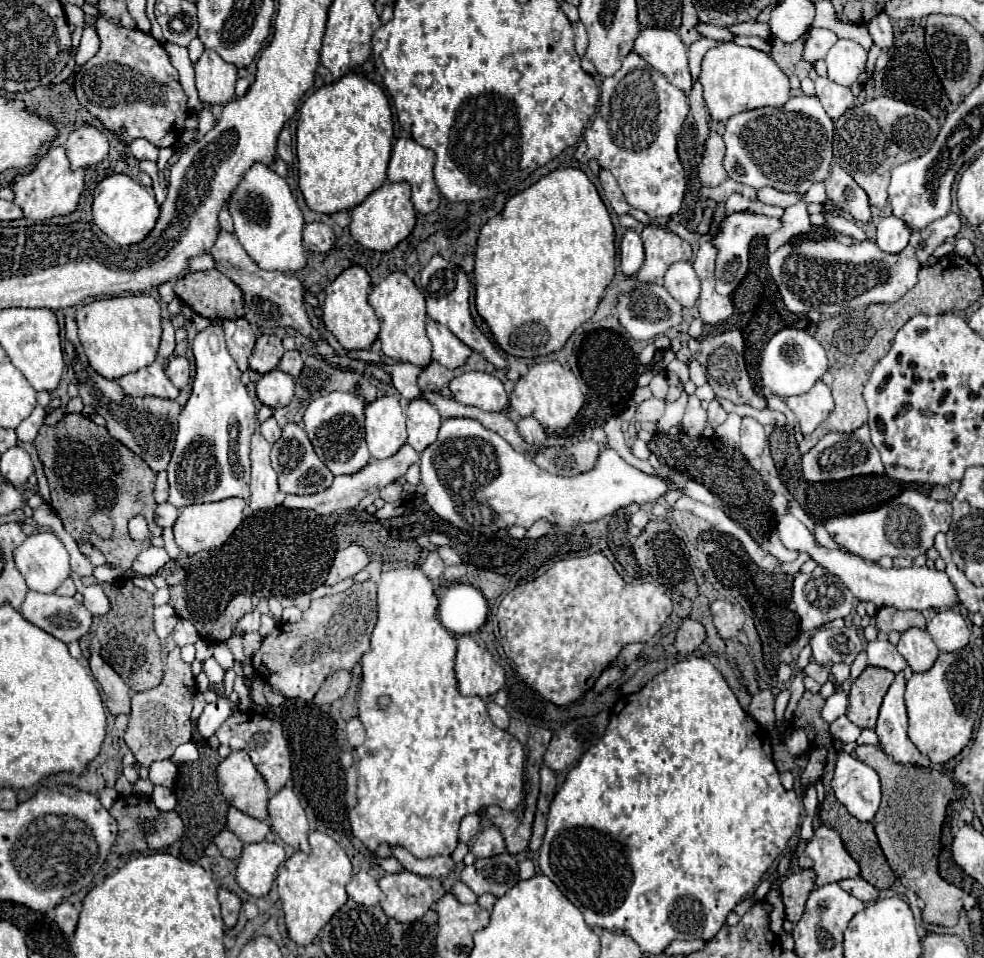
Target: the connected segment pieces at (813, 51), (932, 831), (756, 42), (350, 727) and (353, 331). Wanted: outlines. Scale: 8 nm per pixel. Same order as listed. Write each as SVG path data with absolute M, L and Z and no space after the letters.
M811 29L809 37L805 41L805 49L803 49L803 57L809 63L815 63L819 59L825 59L829 47L837 41L837 35L829 29Z
M859 745L855 753L863 763L873 767L881 777L883 801L873 819L873 827L879 845L891 869L897 873L899 881L925 901L923 923L945 925L945 927L957 925L959 913L963 909L963 891L943 881L938 871L941 825L949 801L957 797L953 781L947 775L929 767L895 763L881 747L875 745Z
M733 37L731 43L737 43L737 45L749 45L749 47L753 47L753 49L771 53L771 41L769 41L769 39L763 39L763 37Z
M353 717L349 723L347 723L347 741L349 745L355 749L359 747L363 741L365 741L365 729L361 725L361 721L357 717Z
M361 267L345 269L329 287L325 287L325 303L323 303L323 323L335 335L339 345L347 351L371 349L379 333L379 321L375 317L373 307L367 303L369 291L369 275Z

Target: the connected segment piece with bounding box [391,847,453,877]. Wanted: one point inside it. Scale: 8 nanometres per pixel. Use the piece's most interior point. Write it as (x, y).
(438, 866)

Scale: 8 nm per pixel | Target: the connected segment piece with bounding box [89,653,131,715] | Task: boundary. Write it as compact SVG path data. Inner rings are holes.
M97 653L89 657L89 667L93 671L93 677L99 681L103 689L105 705L111 711L111 715L121 715L121 713L129 715L131 697L129 697L129 687L125 685L125 681Z

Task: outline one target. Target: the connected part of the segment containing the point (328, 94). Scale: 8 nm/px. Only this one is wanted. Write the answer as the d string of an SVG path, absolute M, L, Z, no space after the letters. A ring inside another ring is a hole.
M351 73L309 95L297 121L299 189L307 207L333 215L363 203L387 179L391 143L391 107L379 85Z

